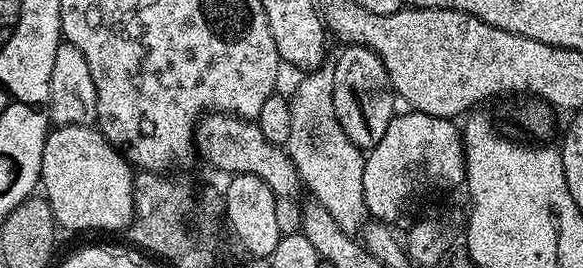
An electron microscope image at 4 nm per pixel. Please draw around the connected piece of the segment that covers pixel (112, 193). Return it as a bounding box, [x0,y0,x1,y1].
[40,125,135,230]

